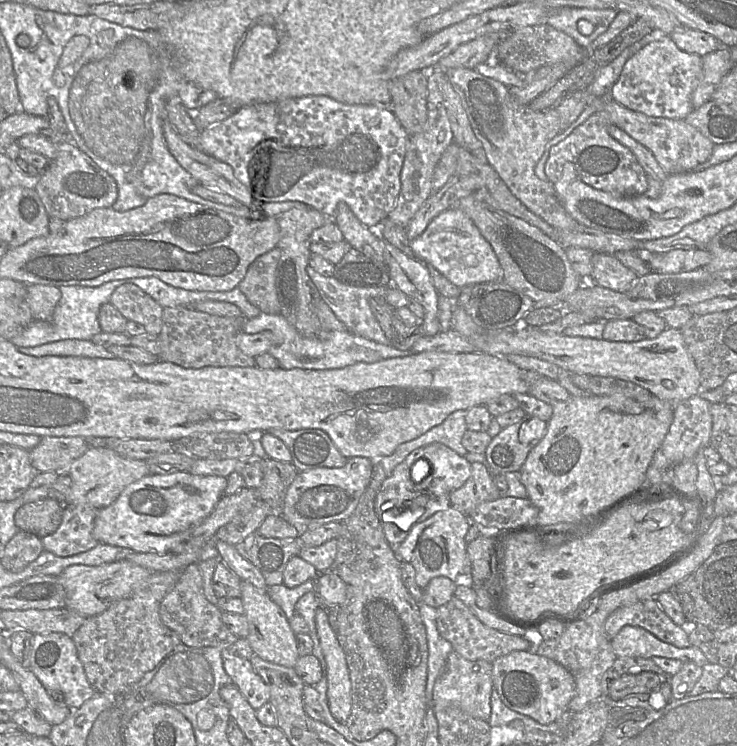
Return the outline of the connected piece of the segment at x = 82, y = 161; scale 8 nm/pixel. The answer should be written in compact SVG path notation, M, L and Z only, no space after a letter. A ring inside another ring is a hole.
M69 139L55 143L57 156L42 171L35 187L48 215L68 221L97 208L112 207L118 194L116 181Z

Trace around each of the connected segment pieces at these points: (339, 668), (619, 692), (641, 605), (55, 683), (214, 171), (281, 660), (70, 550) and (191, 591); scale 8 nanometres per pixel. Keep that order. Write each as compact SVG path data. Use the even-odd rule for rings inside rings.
M321 607L316 610L315 623L327 667L329 709L338 722L345 724L352 709L351 680L345 653Z
M654 672L624 674L609 683L608 694L613 700L621 700L628 695L653 692L660 684Z
M656 599L636 602L618 608L604 623L604 631L609 639L627 625L639 626L652 633L658 639L678 648L689 647L687 627L676 625L661 609Z
M56 632L33 634L29 654L29 670L45 689L59 697L69 709L79 708L96 693L87 680L73 639L65 634Z
M168 120L163 121L162 129L166 146L171 155L199 184L216 192L227 194L251 210L262 211L262 205L265 202L259 201L252 196L249 190L235 177L232 168L228 164L187 144L181 139Z
M241 580L241 600L249 623L249 641L254 653L261 659L281 666L294 668L298 658L295 633L283 610L270 598L267 592L259 591L251 583Z
M65 505L58 529L41 538L44 550L68 557L97 546L99 542L93 536L93 528L98 510L89 505Z
M198 563L190 564L182 570L173 590L161 601L159 615L164 625L174 631L181 642L189 647L214 647L225 650L239 638L222 622L220 608L206 599Z

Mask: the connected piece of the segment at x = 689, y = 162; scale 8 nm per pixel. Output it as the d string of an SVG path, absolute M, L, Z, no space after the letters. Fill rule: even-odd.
M589 92L586 96L586 105L597 106L597 111L606 113L612 124L644 145L667 175L690 172L694 167L705 162L712 154L714 143L683 119L647 116L624 107L610 97L598 98Z

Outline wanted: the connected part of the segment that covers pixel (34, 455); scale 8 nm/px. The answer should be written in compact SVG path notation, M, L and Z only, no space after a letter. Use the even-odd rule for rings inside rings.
M44 436L36 447L29 450L29 458L38 472L66 473L70 464L89 448L82 437Z

